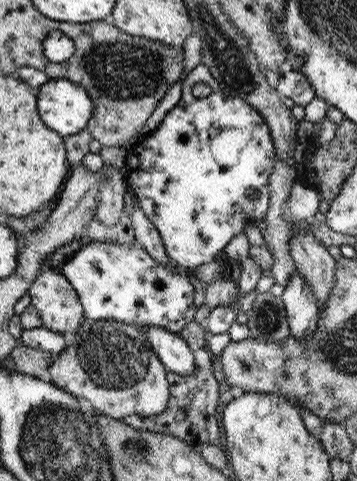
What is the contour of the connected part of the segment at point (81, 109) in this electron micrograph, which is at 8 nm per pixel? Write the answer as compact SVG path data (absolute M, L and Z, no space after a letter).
M65 78L50 79L39 88L43 122L59 135L75 135L89 126L94 100L81 84Z

